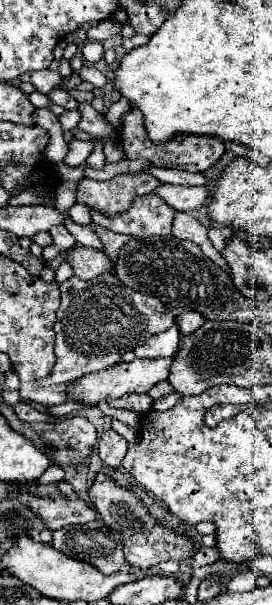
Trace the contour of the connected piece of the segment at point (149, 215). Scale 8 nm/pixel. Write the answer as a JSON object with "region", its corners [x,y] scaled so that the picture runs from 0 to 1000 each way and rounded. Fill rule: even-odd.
{"region":[[[548,319],[504,326],[474,349],[423,359],[379,359],[364,349],[342,349],[342,369],[482,392],[555,392],[555,388],[621,388],[636,355],[643,355],[636,342],[607,339],[607,332]]]}

